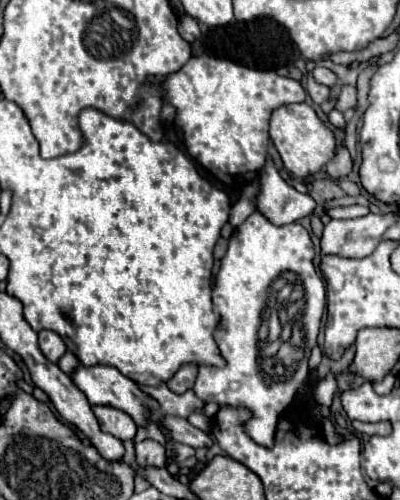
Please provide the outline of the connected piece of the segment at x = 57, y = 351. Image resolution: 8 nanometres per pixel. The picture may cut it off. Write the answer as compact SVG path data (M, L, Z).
M40 331L38 333L38 345L44 357L52 363L58 363L58 359L66 353L66 345L54 331Z

